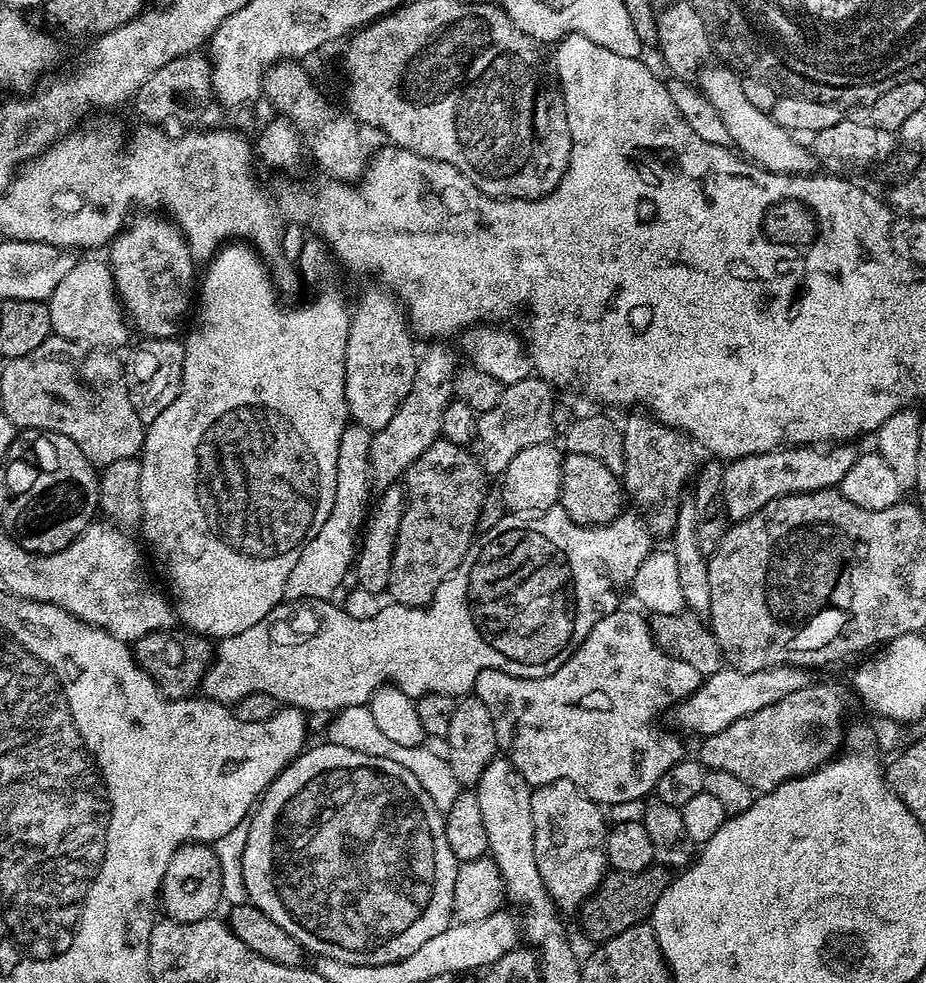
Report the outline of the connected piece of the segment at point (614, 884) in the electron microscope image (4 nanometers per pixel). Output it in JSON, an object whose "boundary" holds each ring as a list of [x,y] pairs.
{"boundary":[[[653,866],[641,872],[609,871],[594,895],[585,900],[578,909],[578,917],[580,916],[585,934],[592,942],[603,942],[622,934],[622,930],[630,926],[645,923],[651,917],[662,890],[666,890],[669,879],[669,869],[663,866]]]}

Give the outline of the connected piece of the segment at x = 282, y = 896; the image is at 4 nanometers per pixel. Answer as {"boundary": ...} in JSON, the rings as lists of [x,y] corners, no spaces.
{"boundary":[[[321,742],[317,748],[305,747],[297,760],[287,764],[274,778],[274,782],[264,791],[251,813],[250,834],[247,835],[246,848],[242,855],[242,878],[245,879],[246,894],[255,908],[262,910],[270,922],[278,922],[290,938],[300,943],[301,949],[312,951],[316,956],[329,956],[338,962],[354,962],[358,966],[382,966],[393,964],[406,954],[414,954],[422,942],[442,934],[453,923],[452,899],[454,898],[454,878],[458,861],[454,850],[446,842],[444,813],[430,802],[430,794],[422,790],[418,778],[390,762],[390,758],[370,758],[370,754],[358,754],[358,750],[346,750],[346,746]]]}

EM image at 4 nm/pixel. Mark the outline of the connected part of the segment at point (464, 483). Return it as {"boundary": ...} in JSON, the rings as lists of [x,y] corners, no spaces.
{"boundary":[[[439,439],[436,443],[430,445],[422,455],[414,461],[411,466],[404,472],[402,477],[402,487],[404,489],[404,513],[402,514],[402,522],[398,526],[398,542],[394,546],[394,558],[390,562],[390,578],[388,579],[387,595],[391,597],[395,603],[405,604],[411,608],[423,608],[427,606],[434,598],[434,594],[438,590],[438,586],[442,586],[442,582],[447,576],[464,561],[464,555],[468,552],[468,547],[472,545],[474,537],[477,535],[478,529],[476,523],[480,517],[482,510],[482,502],[484,501],[484,493],[486,491],[486,474],[480,469],[480,462],[475,455],[467,447],[460,447],[450,443],[446,439]]]}

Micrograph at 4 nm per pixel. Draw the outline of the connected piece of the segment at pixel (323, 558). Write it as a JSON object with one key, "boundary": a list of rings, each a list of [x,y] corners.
{"boundary":[[[353,423],[342,434],[342,442],[338,446],[338,474],[336,475],[336,489],[334,490],[334,506],[330,506],[330,518],[326,518],[326,522],[322,522],[322,530],[318,530],[318,534],[314,534],[314,538],[310,538],[310,542],[306,546],[306,550],[302,550],[302,554],[298,558],[298,563],[294,566],[294,570],[290,570],[290,578],[286,578],[286,590],[284,591],[284,600],[332,600],[335,597],[335,592],[341,591],[340,583],[344,579],[349,579],[350,569],[354,564],[354,557],[358,551],[358,528],[356,532],[356,519],[360,516],[360,511],[364,507],[367,509],[370,504],[370,498],[368,502],[368,484],[373,483],[372,479],[372,467],[370,466],[370,442],[372,441],[373,433],[369,432],[367,428],[361,426],[361,424]]]}

